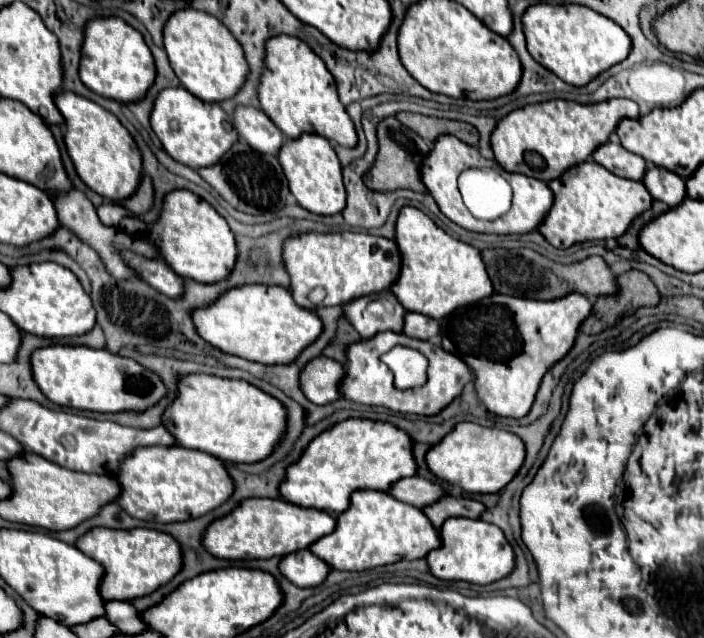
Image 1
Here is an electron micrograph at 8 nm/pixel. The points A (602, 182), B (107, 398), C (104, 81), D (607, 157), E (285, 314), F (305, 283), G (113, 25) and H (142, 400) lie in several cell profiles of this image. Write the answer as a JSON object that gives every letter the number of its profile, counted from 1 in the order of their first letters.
{"A":1,"B":2,"C":3,"D":4,"E":5,"F":6,"G":3,"H":2}

